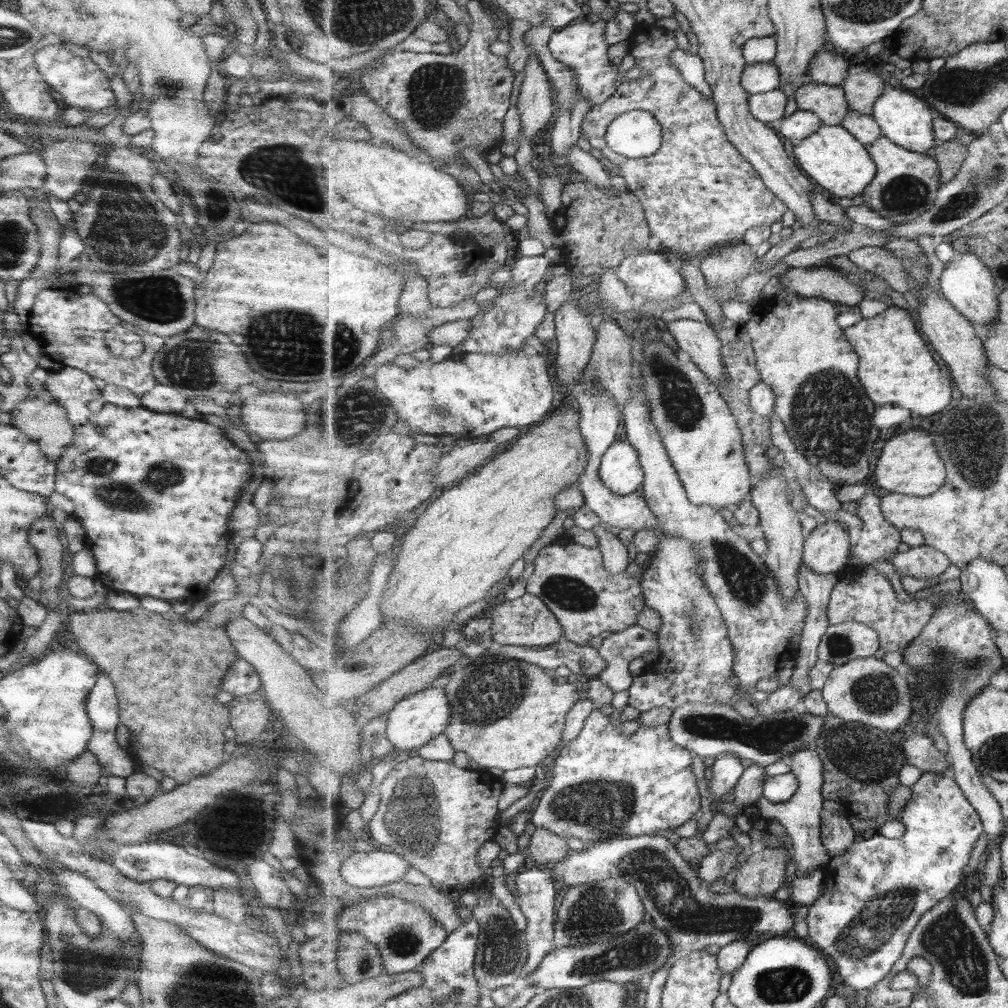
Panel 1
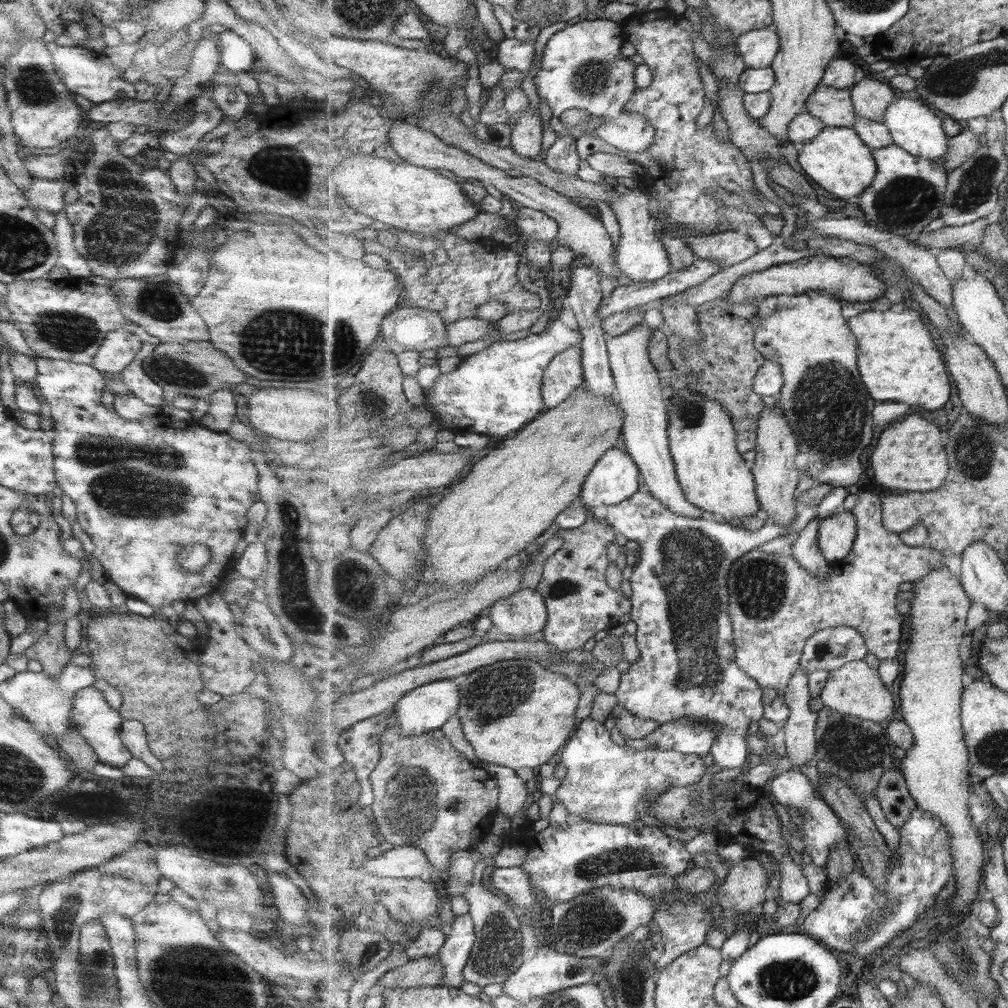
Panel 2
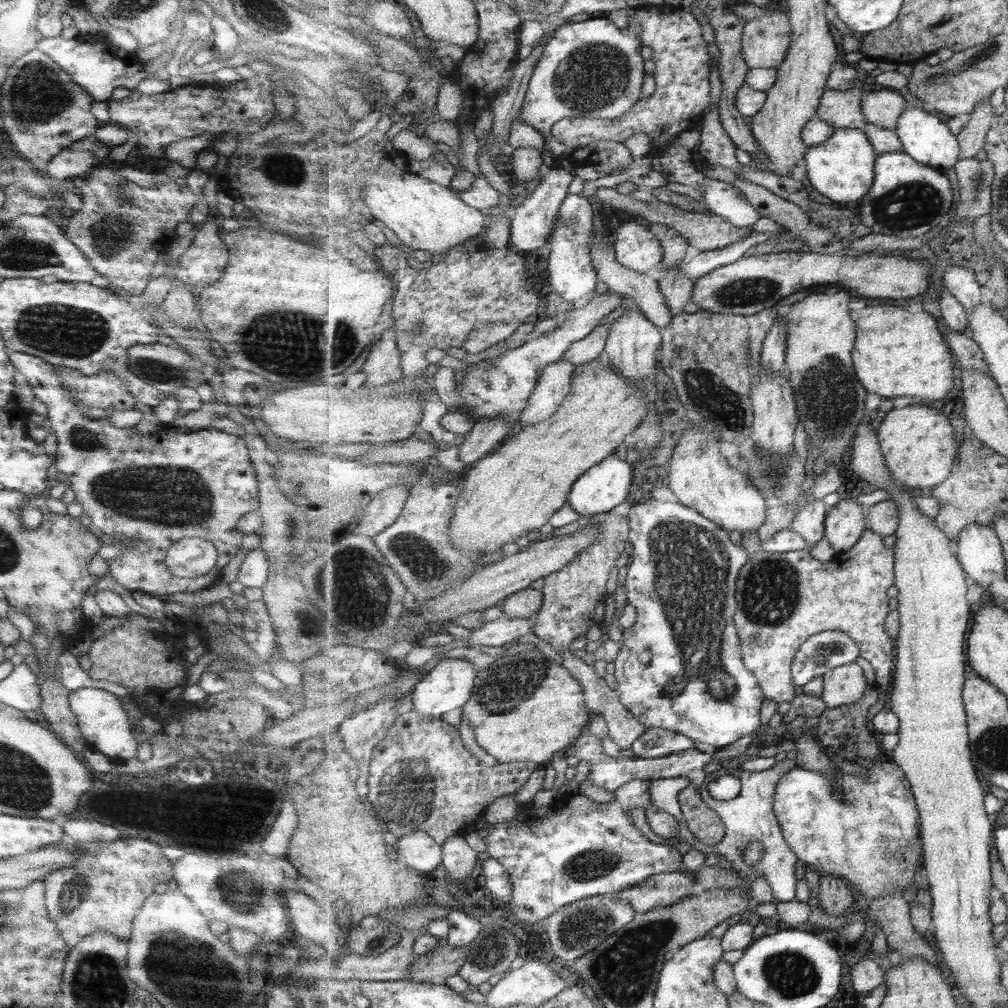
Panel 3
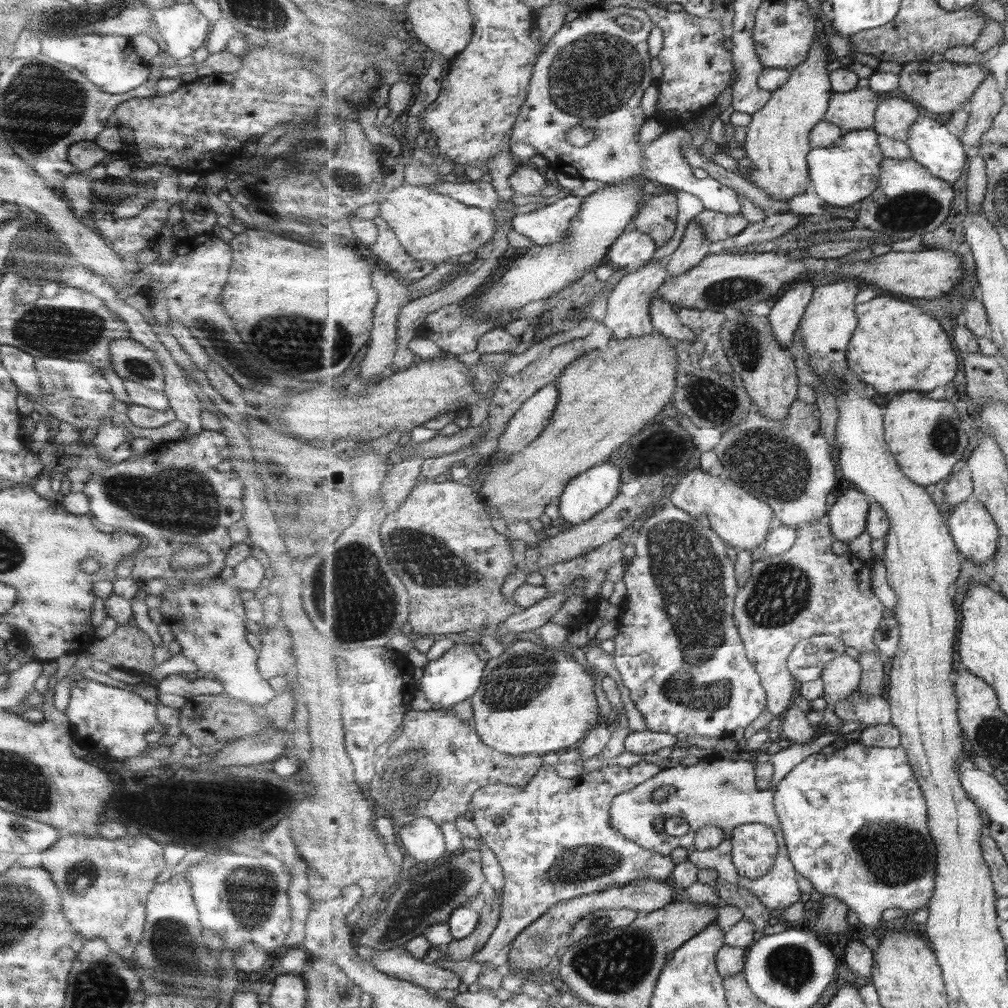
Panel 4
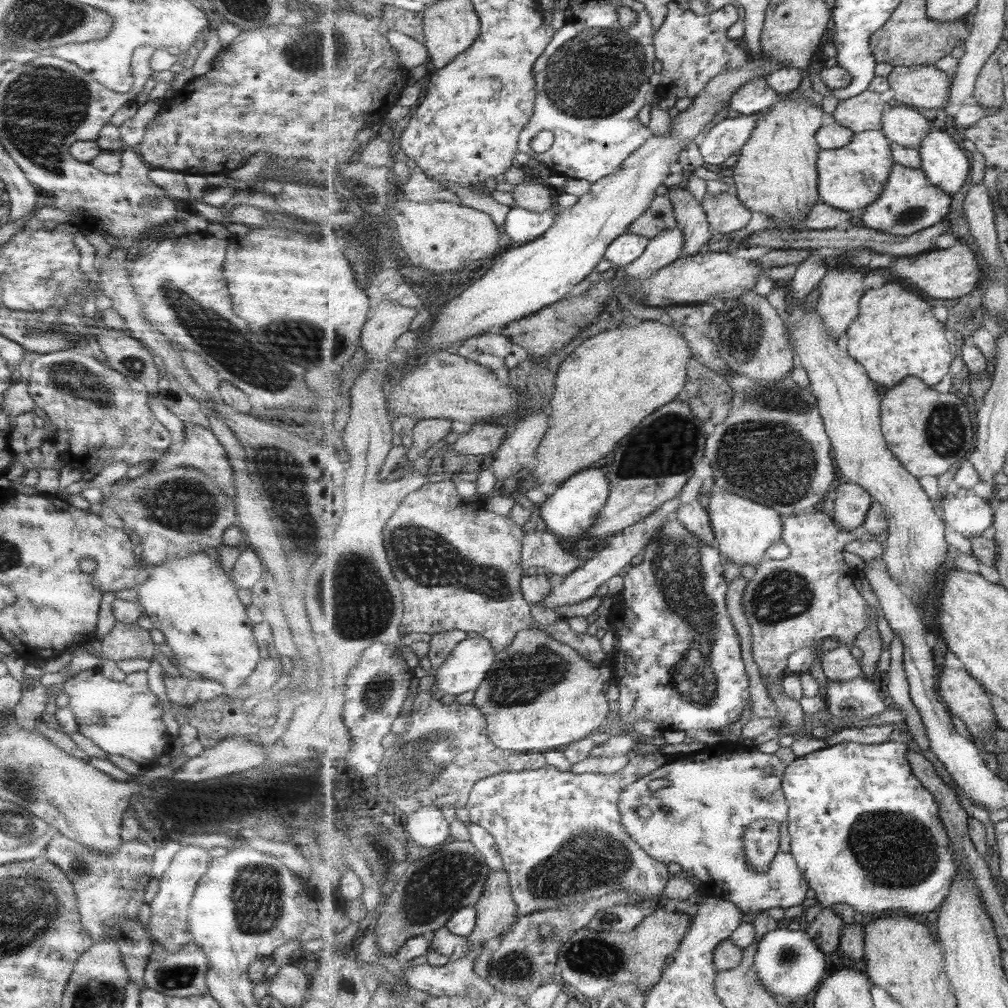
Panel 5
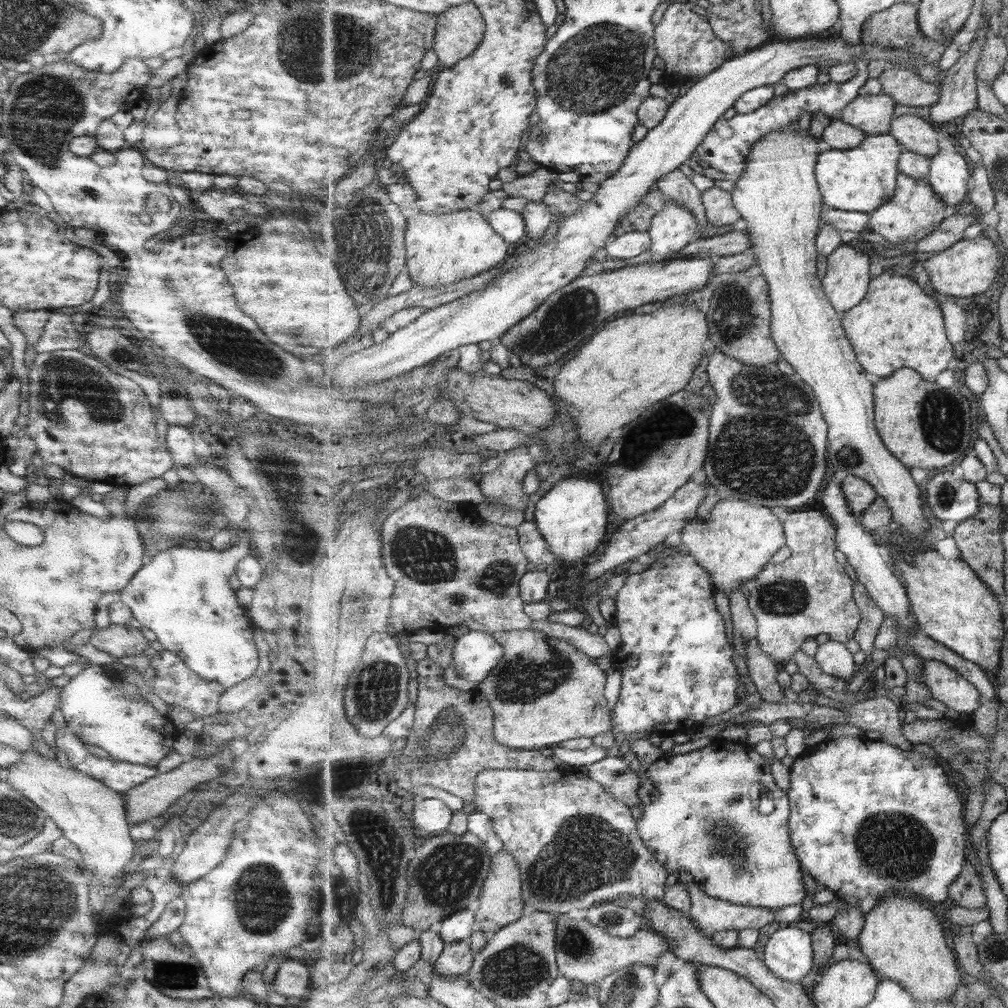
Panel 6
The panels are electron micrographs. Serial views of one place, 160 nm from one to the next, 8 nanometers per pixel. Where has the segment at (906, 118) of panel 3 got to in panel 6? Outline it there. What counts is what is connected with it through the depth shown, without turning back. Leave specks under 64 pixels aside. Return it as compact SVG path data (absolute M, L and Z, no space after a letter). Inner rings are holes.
M942 150L932 158L928 183L953 209L969 196L972 174L969 162L957 151Z

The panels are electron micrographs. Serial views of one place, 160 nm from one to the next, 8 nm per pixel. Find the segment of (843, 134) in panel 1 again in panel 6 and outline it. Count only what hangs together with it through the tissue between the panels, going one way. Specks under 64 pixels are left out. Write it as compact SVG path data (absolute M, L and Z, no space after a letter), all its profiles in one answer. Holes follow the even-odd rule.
M891 133L879 135L868 134L861 146L851 150L837 150L823 147L816 164L816 177L825 206L837 208L838 210L848 210L849 212L871 213L879 209L880 206L887 204L896 196L898 175L901 173L899 159L903 151L904 146Z

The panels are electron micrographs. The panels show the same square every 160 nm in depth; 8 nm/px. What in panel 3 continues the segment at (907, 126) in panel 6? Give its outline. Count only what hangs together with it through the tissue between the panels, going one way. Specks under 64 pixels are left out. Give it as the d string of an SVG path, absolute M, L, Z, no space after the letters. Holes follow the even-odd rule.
M891 89L865 91L862 106L869 123L893 132L898 129L898 122L908 109L905 98Z

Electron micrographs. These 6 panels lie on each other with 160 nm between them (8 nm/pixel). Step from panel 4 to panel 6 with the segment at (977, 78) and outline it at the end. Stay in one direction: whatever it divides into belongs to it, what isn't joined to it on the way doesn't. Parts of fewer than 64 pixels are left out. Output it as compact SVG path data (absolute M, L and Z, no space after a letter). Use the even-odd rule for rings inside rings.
M888 66L878 77L884 85L884 93L892 96L897 103L907 106L930 106L932 107L941 98L941 84L925 82L919 73L900 66Z

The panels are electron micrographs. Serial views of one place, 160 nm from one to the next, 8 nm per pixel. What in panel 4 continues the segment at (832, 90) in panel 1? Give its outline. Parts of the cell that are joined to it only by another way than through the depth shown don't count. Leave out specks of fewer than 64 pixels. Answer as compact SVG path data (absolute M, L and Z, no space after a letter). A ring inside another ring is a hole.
M869 87L857 88L847 93L833 92L824 120L844 128L845 132L873 129L882 99Z

